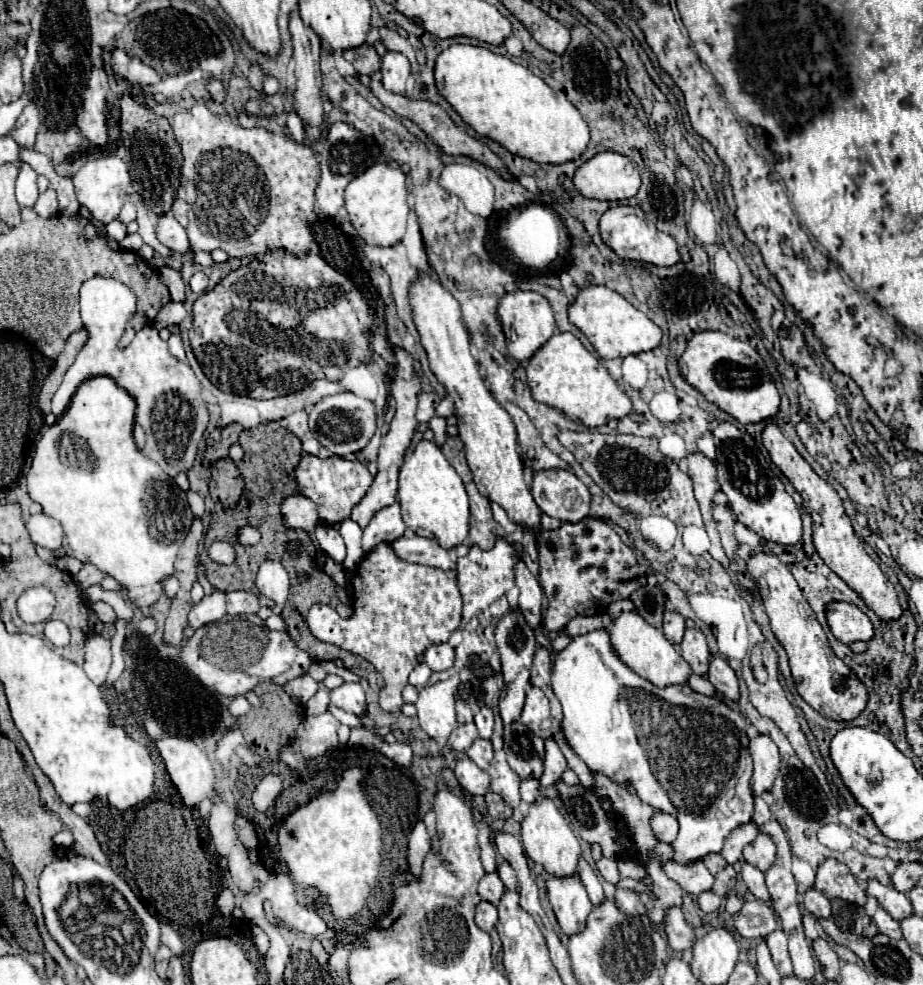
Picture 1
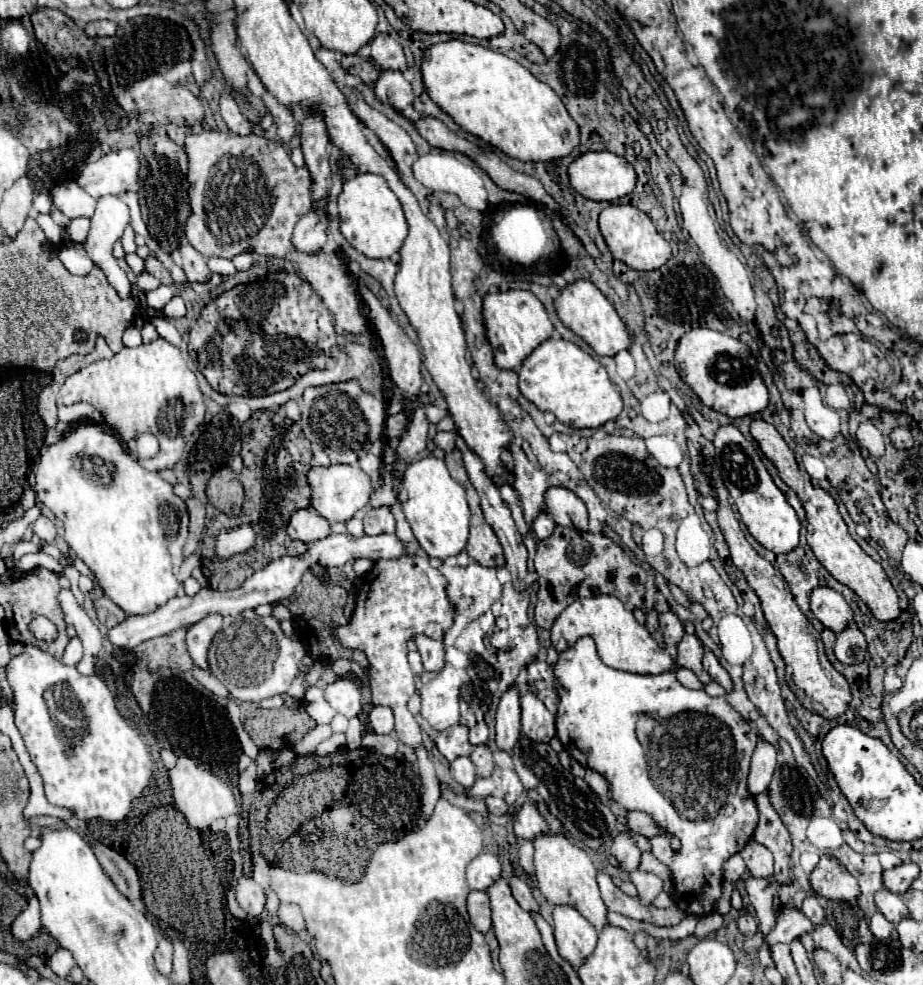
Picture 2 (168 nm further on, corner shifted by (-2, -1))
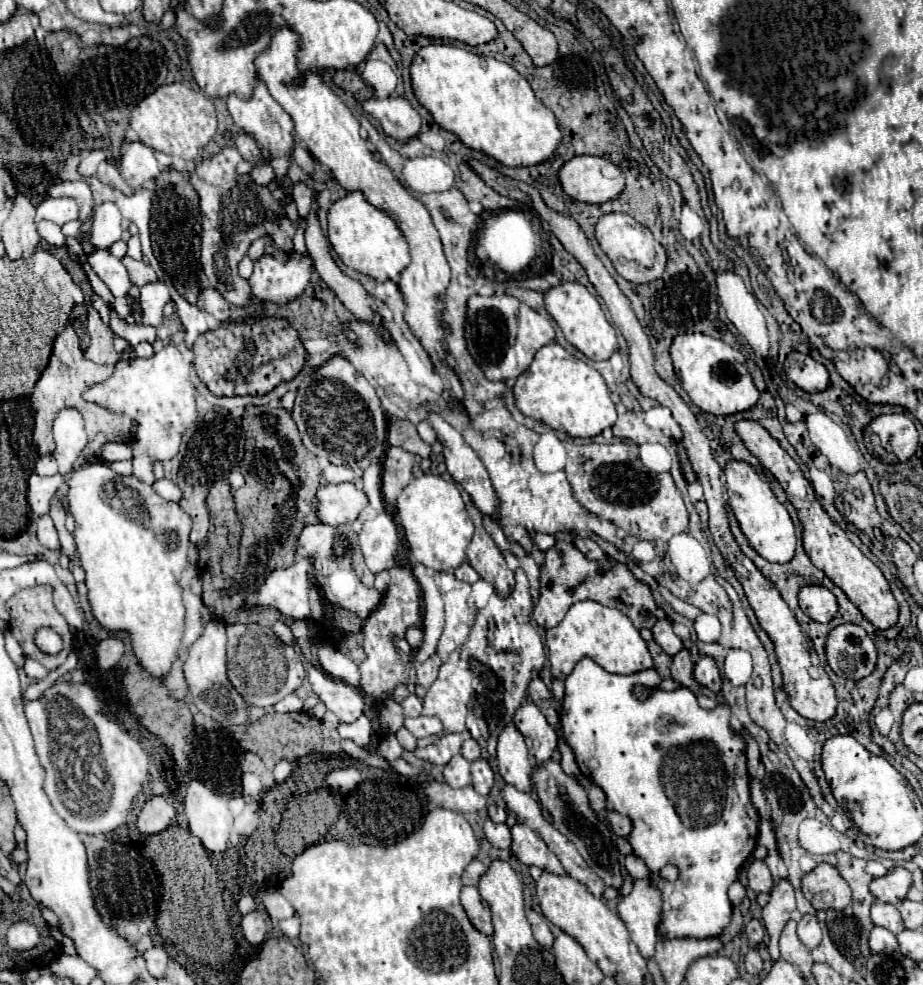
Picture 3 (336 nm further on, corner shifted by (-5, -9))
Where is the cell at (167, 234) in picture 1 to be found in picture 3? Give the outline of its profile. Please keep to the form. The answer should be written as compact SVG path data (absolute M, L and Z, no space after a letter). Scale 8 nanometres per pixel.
M204 287L204 289L200 291L200 301L198 301L198 305L200 305L204 311L208 311L210 315L214 315L220 323L226 323L226 321L230 319L230 307L228 307L226 299L224 299L216 289L212 289L212 287Z

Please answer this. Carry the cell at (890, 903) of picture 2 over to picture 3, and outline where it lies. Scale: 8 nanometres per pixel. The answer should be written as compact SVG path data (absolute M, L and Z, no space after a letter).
M876 899L874 905L872 905L872 923L880 925L880 927L886 927L894 935L904 931L904 921L902 921L900 911L894 905L884 903L880 899Z

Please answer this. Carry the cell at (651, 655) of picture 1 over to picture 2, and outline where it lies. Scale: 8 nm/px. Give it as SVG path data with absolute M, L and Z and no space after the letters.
M601 595L589 599L575 599L569 607L565 607L565 611L555 619L551 627L551 643L559 653L569 649L577 639L585 635L593 637L601 661L613 669L641 675L657 675L675 669L675 661L665 653L665 649L657 645L649 631L635 621L633 613L627 611L617 597Z

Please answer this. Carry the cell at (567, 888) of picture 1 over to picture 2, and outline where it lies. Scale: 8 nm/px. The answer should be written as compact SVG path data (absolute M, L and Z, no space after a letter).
M559 905L553 909L553 931L559 955L571 963L573 969L581 967L595 951L597 931L575 907Z

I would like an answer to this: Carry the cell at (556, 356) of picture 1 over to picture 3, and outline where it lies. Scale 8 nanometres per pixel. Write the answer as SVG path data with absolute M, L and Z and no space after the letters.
M558 343L538 349L532 365L516 379L516 407L530 419L542 421L570 437L596 437L616 423L616 407L604 377L588 363L570 355Z

